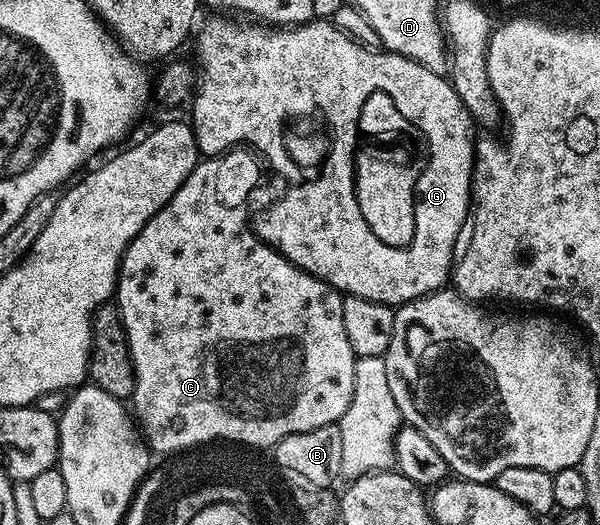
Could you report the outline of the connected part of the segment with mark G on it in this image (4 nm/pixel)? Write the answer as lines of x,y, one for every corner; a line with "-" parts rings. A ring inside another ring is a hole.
234,17
214,18
218,19
208,20
203,27
201,24
196,31
198,44
195,45
194,51
198,54
198,63
196,62
196,82
192,98
188,103
188,108
190,107
188,122
194,129
196,145
203,156
220,155
223,151
231,150
235,145
249,145
263,160
266,158
286,178
286,183
290,186
286,191
286,196
283,199
276,200
267,211
260,212
258,220
253,220
254,234
259,239
264,240
269,247
278,251
285,259
295,263
300,269
304,269
310,275
314,275
320,281
324,281
328,286
334,287
346,295
364,297
368,301
376,301
377,303
401,305
411,303
413,299
419,299
421,295
431,295
433,291
443,290
451,278
452,264
456,259
454,242
457,241
462,226
464,226
463,231
467,226
468,216
472,211
470,182
474,176
474,145
476,142
476,134
474,135
476,123
470,110
464,105
464,101
460,101
454,84
450,82
449,78
446,75
432,73
432,69
424,69
424,65
420,65
403,55
398,55
394,51
365,47
363,43
357,43
355,39
350,38
339,27
335,27
333,23
325,19
316,17
311,23
305,23
299,27
275,29
257,21
239,21
-
372,93
384,93
384,97
388,101
392,101
399,120
403,124
406,122
414,130
419,145
426,150
426,160
422,163
422,172
411,170
408,175
412,181
412,219
418,223
418,235
416,235
412,253
388,253
386,245
382,243
382,239
378,237
378,233
370,225
368,217
364,215
364,209
362,209
362,203
360,203
360,165
362,165
362,161
387,161
384,169
380,169
376,173
390,173
395,164
388,161
388,157
392,157
392,154
400,149
396,140
384,139
384,137
380,137
380,133
360,133
360,116
362,116
366,101
372,97

